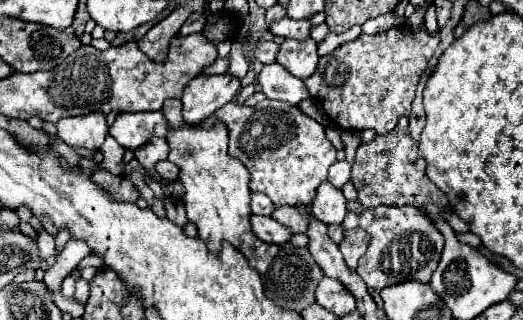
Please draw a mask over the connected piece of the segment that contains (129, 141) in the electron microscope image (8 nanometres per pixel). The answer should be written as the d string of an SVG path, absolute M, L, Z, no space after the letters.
M122 112L110 126L110 136L126 150L136 150L152 136L166 136L170 124L162 112Z

